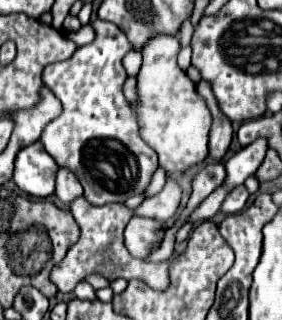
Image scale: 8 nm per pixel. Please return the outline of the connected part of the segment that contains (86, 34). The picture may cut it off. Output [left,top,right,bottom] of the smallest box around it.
[67,24,95,46]

